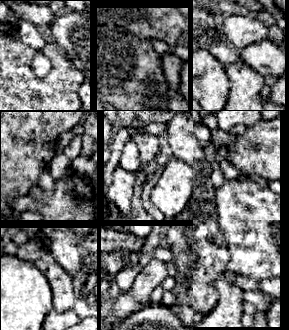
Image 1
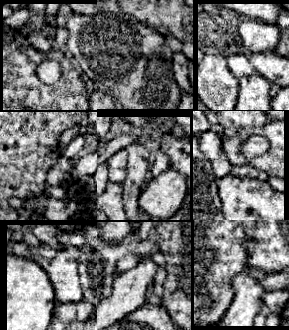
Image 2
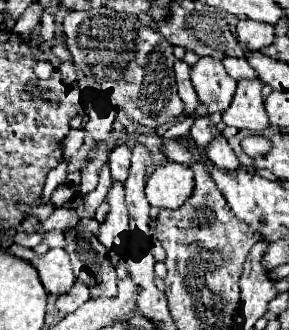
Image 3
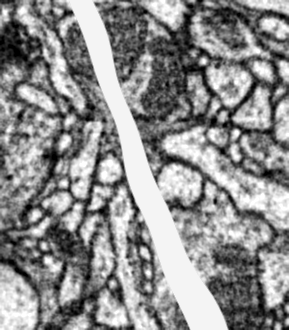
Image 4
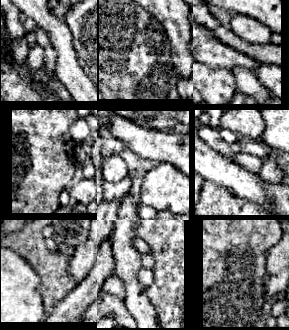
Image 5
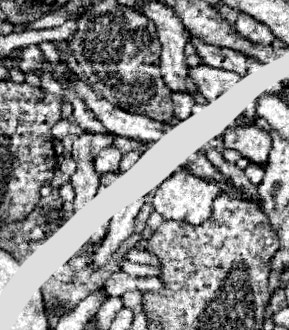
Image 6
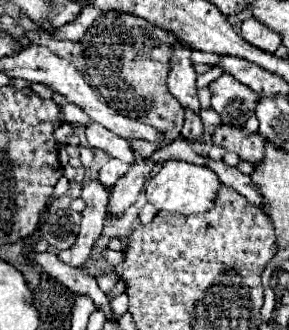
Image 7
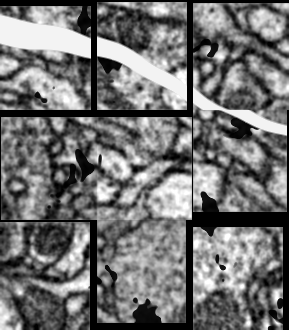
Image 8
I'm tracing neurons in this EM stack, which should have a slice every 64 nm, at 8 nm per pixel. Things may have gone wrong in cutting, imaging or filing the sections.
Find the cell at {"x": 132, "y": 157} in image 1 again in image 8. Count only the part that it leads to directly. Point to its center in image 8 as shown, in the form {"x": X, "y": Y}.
{"x": 104, "y": 192}

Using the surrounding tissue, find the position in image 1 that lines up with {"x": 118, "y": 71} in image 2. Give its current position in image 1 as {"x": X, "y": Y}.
{"x": 113, "y": 80}

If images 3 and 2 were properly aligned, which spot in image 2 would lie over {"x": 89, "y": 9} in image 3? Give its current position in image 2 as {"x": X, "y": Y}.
{"x": 92, "y": 12}

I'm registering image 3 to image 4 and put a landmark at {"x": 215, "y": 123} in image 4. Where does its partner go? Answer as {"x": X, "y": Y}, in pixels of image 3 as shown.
{"x": 206, "y": 126}

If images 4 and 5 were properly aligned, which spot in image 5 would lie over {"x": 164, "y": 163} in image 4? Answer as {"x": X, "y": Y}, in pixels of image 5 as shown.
{"x": 150, "y": 167}

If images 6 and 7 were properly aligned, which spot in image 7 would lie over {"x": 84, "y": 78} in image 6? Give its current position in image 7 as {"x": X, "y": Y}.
{"x": 88, "y": 82}

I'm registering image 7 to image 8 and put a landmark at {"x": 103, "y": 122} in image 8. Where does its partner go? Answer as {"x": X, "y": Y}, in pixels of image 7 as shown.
{"x": 106, "y": 113}

